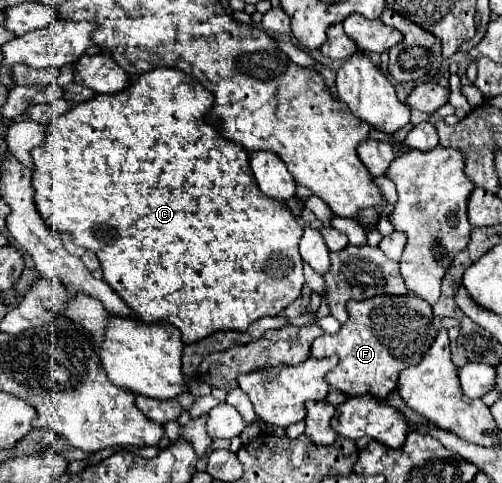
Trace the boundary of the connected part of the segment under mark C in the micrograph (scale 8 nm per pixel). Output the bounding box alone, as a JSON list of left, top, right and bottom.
[32,67,304,343]

